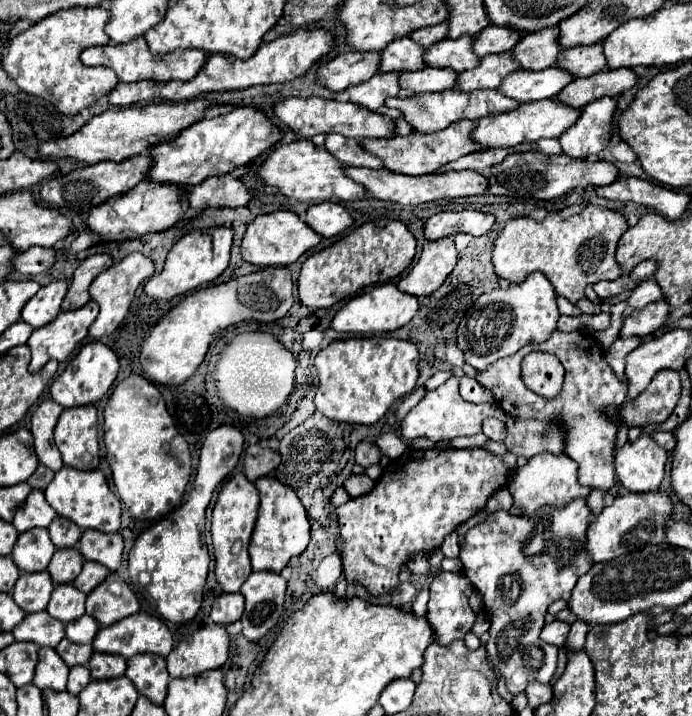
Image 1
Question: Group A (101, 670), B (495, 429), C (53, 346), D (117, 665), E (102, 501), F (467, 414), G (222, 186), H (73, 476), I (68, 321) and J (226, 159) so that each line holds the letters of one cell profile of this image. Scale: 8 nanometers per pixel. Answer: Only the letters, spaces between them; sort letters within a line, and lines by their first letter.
A D
B
C I
E H
F
G
J

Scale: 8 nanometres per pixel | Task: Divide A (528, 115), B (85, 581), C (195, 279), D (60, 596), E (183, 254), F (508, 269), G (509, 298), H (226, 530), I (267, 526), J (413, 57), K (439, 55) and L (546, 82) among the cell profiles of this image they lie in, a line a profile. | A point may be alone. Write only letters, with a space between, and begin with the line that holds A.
A
B
C E
D
F
G
H
I
J
K
L

